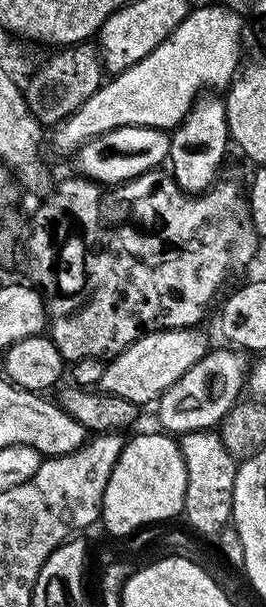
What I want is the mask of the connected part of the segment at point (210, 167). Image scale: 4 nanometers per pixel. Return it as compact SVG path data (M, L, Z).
M218 93L203 94L191 105L190 112L183 117L181 123L173 128L170 135L168 170L183 191L206 191L219 178L218 166L226 155L226 146L229 148L231 143L225 98Z

